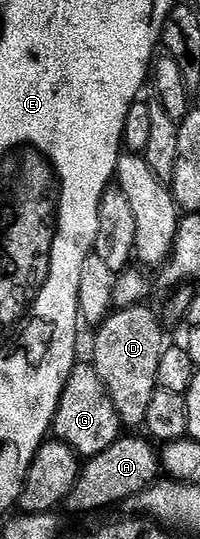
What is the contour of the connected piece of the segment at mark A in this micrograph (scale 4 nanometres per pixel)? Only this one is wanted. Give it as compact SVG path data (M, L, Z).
M131 433L121 437L105 453L90 456L82 464L73 489L69 489L65 506L79 515L87 515L90 511L103 511L114 503L134 500L146 487L153 486L161 475L161 455L156 444L150 438L138 439L138 434Z

